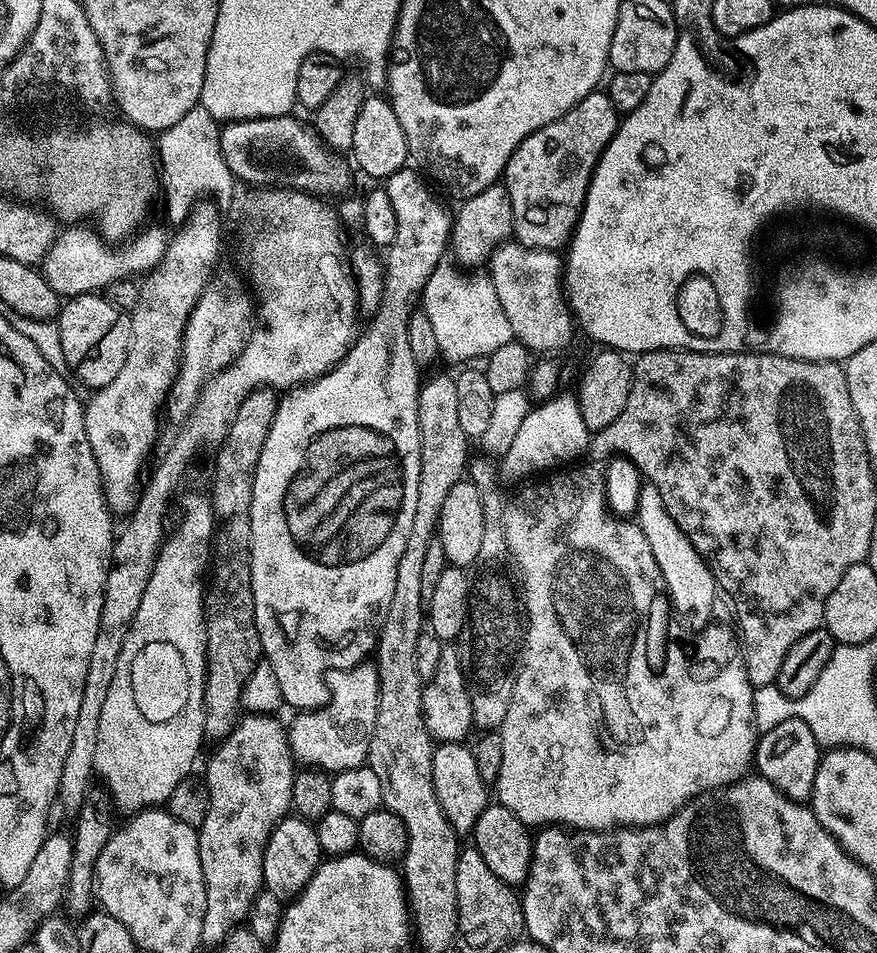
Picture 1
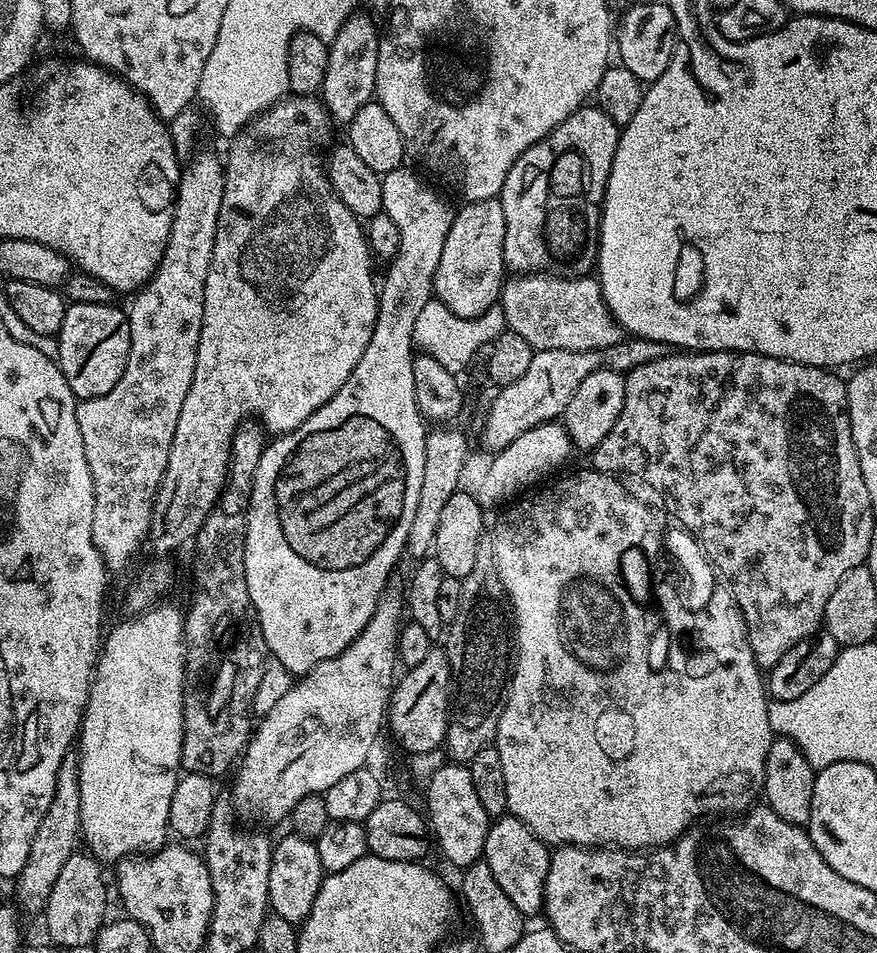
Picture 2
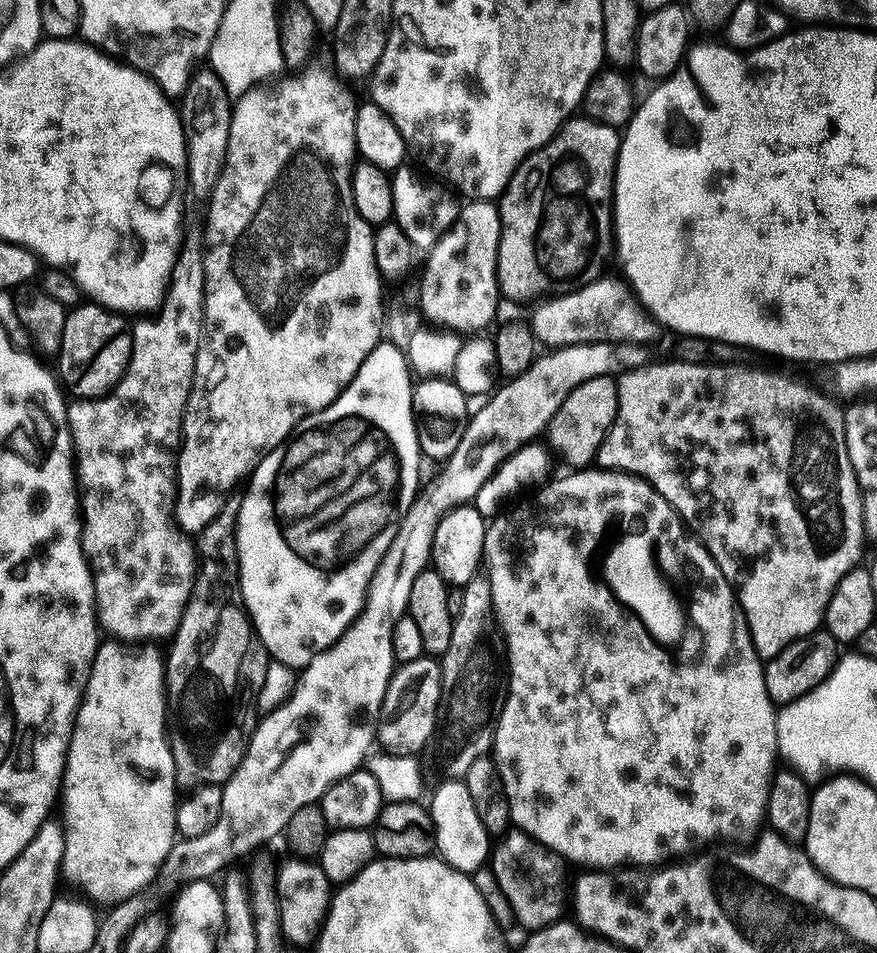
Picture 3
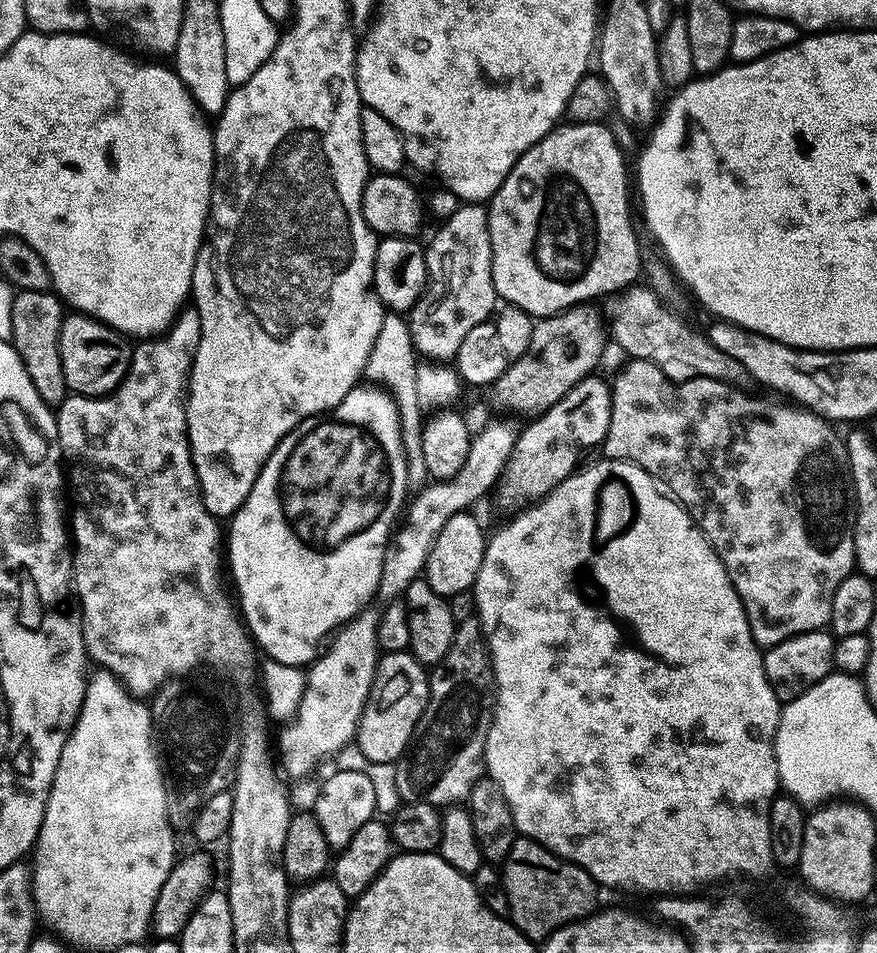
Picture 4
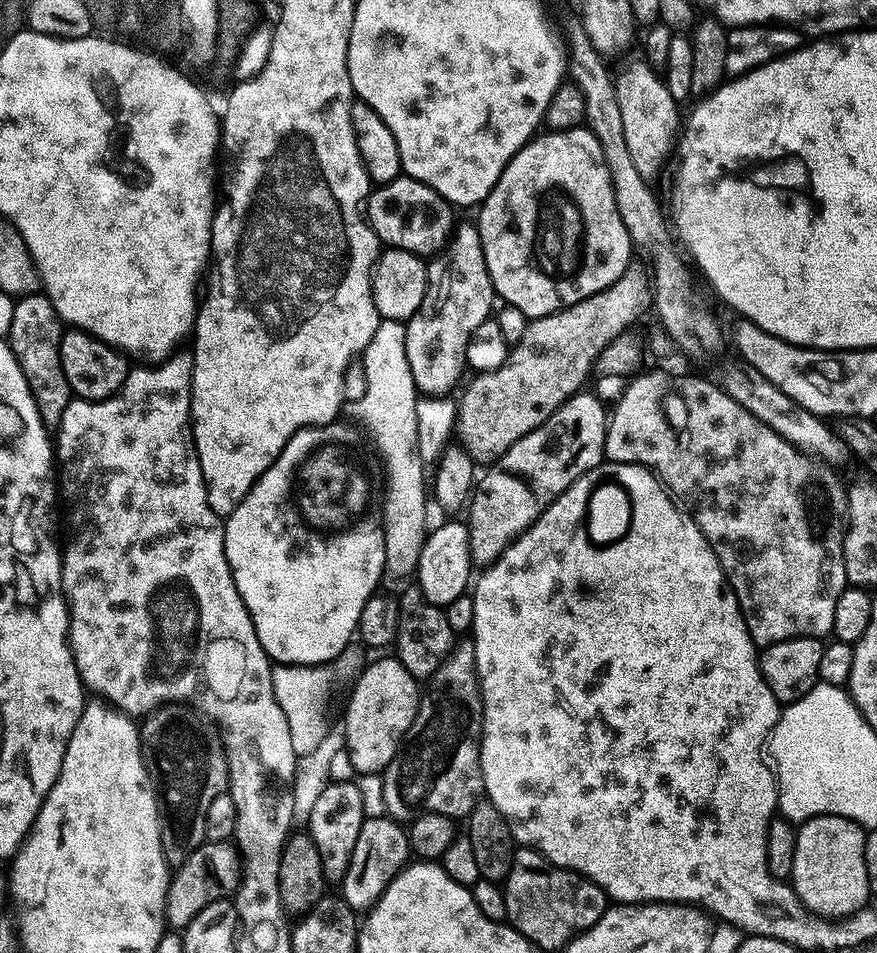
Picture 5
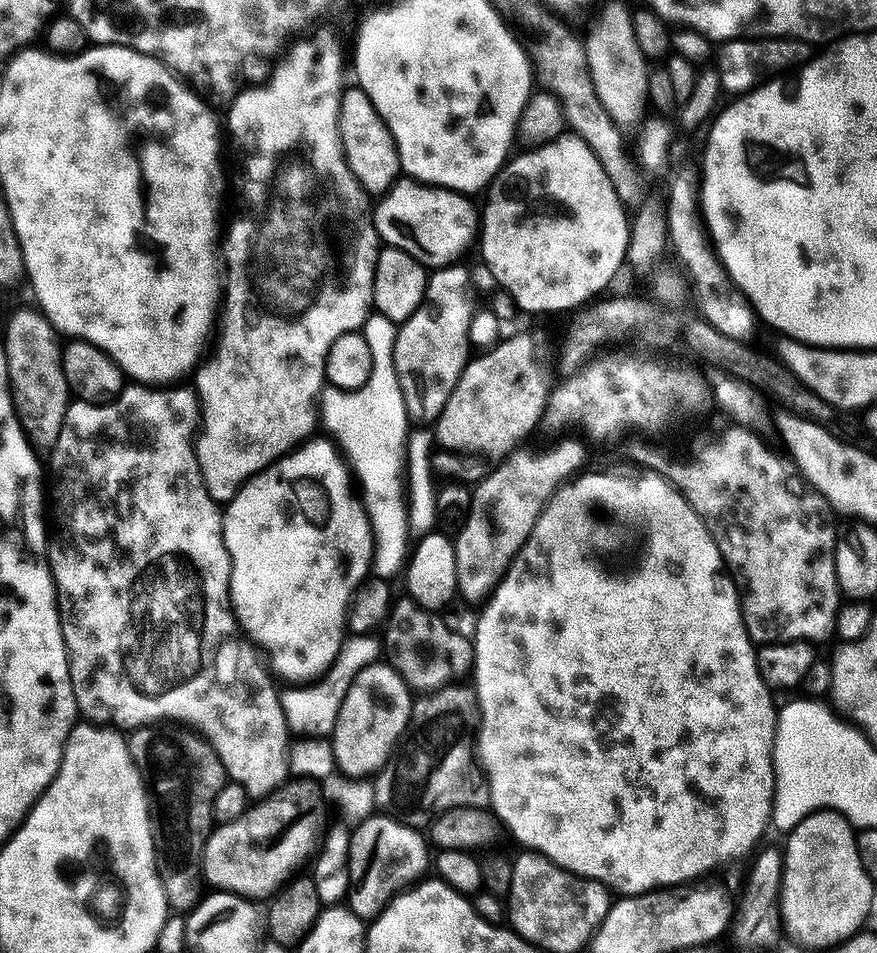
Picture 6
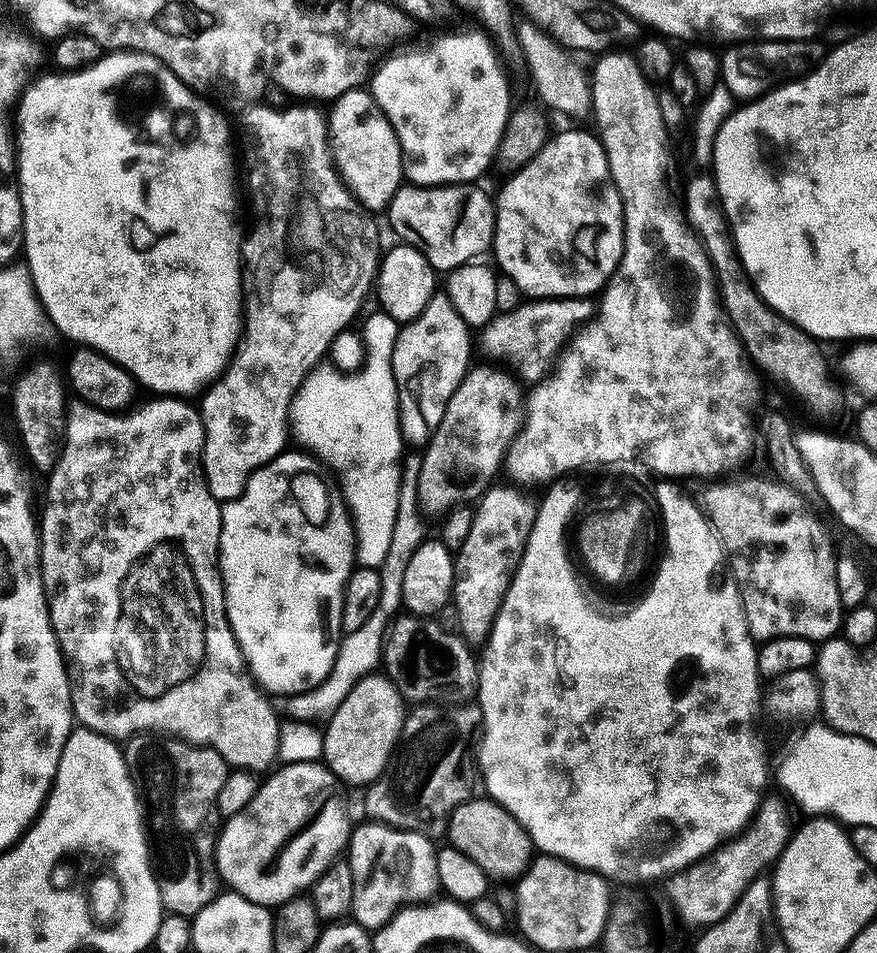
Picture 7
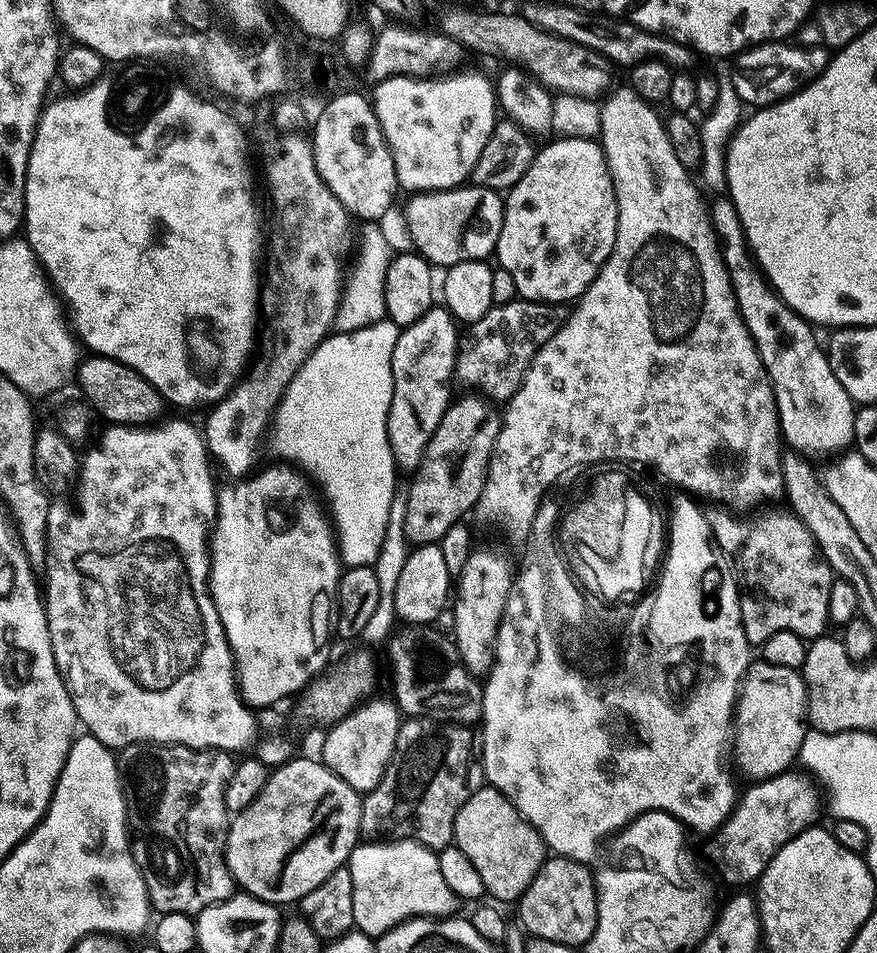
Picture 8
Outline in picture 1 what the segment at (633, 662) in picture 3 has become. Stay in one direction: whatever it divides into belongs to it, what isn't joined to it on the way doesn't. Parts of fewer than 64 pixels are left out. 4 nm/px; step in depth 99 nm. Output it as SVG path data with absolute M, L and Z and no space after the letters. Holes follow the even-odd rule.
M572 466L572 467L569 467L569 468L568 468L568 469L567 469L567 470L556 470L556 471L553 471L553 472L552 472L552 473L551 473L551 474L548 474L548 475L545 475L545 476L544 476L544 477L543 477L543 478L536 478L536 479L533 479L533 480L532 480L532 481L531 481L531 482L528 482L528 483L525 483L525 484L524 484L524 485L523 485L523 487L521 487L521 488L524 488L524 487L525 487L525 488L524 488L524 489L522 489L522 490L521 490L521 492L520 492L520 493L518 493L518 494L517 494L517 496L516 496L516 497L514 497L514 498L513 498L513 500L511 500L511 499L509 499L509 500L508 500L508 501L507 501L507 504L506 504L506 507L505 507L505 509L504 509L504 529L505 529L505 530L506 530L506 546L507 546L507 547L508 547L508 555L509 555L509 557L510 557L510 560L511 560L511 563L512 563L512 564L513 564L513 565L514 565L514 568L515 568L515 571L516 571L516 572L517 572L517 573L518 573L518 580L519 580L519 583L520 583L520 584L521 584L521 585L522 585L522 608L523 608L523 611L524 611L524 612L525 612L525 613L526 613L526 631L525 631L525 634L524 634L524 647L523 647L523 649L522 649L522 659L521 659L521 660L520 660L520 661L519 661L519 664L518 664L518 667L517 667L517 670L516 670L516 681L515 681L515 682L514 682L514 694L513 694L513 695L512 695L512 697L511 697L511 698L510 698L510 706L509 706L509 707L508 707L508 709L507 709L507 710L506 710L506 729L507 729L507 728L508 728L508 732L507 732L507 731L506 731L506 743L505 743L505 746L504 746L504 749L503 749L503 750L502 750L502 768L501 768L501 773L500 773L500 774L498 774L498 778L497 778L497 780L496 780L496 782L495 782L495 783L494 783L494 796L495 796L495 799L496 799L496 800L497 800L497 801L499 801L499 803L502 803L502 804L504 804L504 805L505 805L505 806L506 806L506 807L507 807L507 808L508 808L508 809L509 809L509 810L511 810L511 812L512 812L512 813L513 813L513 814L515 814L515 815L516 815L516 817L518 817L518 818L519 818L519 819L520 819L520 820L521 820L521 822L523 822L523 824L527 824L527 825L529 825L529 826L563 826L563 827L564 827L564 828L565 828L565 829L568 829L568 830L587 830L587 831L589 831L589 832L602 832L602 831L605 831L605 830L611 830L611 829L614 829L614 828L649 828L649 827L650 827L650 825L651 825L651 824L663 824L663 823L664 823L664 821L666 821L666 820L669 820L669 818L670 818L670 817L671 817L671 816L672 816L672 815L673 815L673 814L675 814L675 812L676 812L676 811L677 811L677 810L678 810L678 809L679 809L679 808L682 808L682 807L684 807L684 805L685 805L685 804L687 804L687 803L688 803L688 801L689 801L689 800L692 800L692 799L693 799L693 798L695 798L695 796L701 796L701 795L702 795L702 794L703 794L703 792L712 792L712 791L713 791L713 790L714 790L714 789L716 789L716 788L725 788L725 786L727 786L727 784L734 784L734 783L736 783L736 781L738 781L738 780L742 780L742 779L744 779L744 777L745 777L745 776L747 776L747 775L749 775L749 772L750 772L750 769L751 769L751 768L752 768L752 767L753 767L753 764L754 764L754 757L755 757L755 754L756 754L756 742L757 742L757 739L758 739L758 729L757 729L757 727L756 727L756 725L755 725L755 722L756 722L756 719L755 719L755 718L754 718L754 702L753 702L753 701L752 701L752 693L753 693L753 691L754 691L754 689L753 689L753 687L752 687L752 683L750 683L750 682L749 682L749 681L748 681L748 671L747 671L747 670L746 670L746 662L745 662L745 661L744 661L744 650L743 650L743 647L742 647L742 644L741 644L741 641L740 641L740 640L739 640L739 639L737 639L737 637L736 637L736 636L735 636L735 635L734 635L734 628L733 628L733 625L732 625L732 624L731 624L731 623L729 623L729 624L730 624L730 625L728 625L728 624L720 624L720 625L716 625L716 622L712 622L712 623L709 623L709 624L708 624L708 626L707 626L707 627L706 627L706 628L704 628L704 629L703 629L703 632L702 632L702 636L704 636L704 640L700 640L700 641L698 641L698 642L697 642L697 644L696 644L696 645L692 645L692 644L668 644L668 640L667 640L667 636L668 636L668 614L669 614L669 615L670 615L670 599L669 599L669 594L668 594L668 592L667 592L667 591L666 591L666 589L665 589L665 584L664 584L664 582L663 582L663 581L662 581L662 578L663 578L663 574L662 574L662 570L660 570L660 569L659 569L659 566L658 566L658 562L656 562L656 561L655 561L655 558L654 558L654 554L652 554L652 553L651 553L651 550L650 550L650 543L649 543L649 542L648 542L648 541L647 541L647 540L646 540L646 534L644 534L644 533L643 533L643 532L642 532L642 530L641 530L641 529L640 529L640 527L639 527L639 525L638 525L638 524L637 524L637 523L636 523L636 522L633 522L633 521L632 521L632 520L631 520L631 519L628 519L628 518L621 518L621 517L620 517L620 516L618 516L618 515L615 515L615 514L613 514L613 513L612 513L612 512L610 512L610 511L609 511L609 507L608 507L608 503L607 503L607 495L606 495L606 493L604 493L604 472L603 472L603 471L601 471L601 469L600 469L600 468L599 468L599 470L598 470L598 469L596 469L596 468L576 468L576 467L580 467L580 466Z

